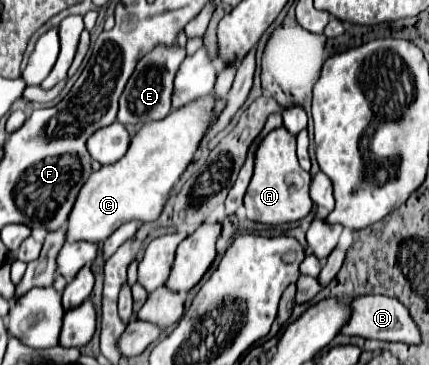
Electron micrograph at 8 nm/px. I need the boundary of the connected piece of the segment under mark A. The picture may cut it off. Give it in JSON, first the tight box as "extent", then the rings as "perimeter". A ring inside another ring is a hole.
{"extent":[244,128,314,226],"perimeter":[[[286,128],[272,130],[256,150],[254,176],[248,186],[246,198],[244,198],[244,208],[246,208],[248,220],[260,222],[260,224],[270,224],[270,226],[302,220],[304,216],[308,216],[314,210],[314,202],[308,196],[310,180],[312,180],[310,174],[304,172],[298,164],[296,138]]]}

